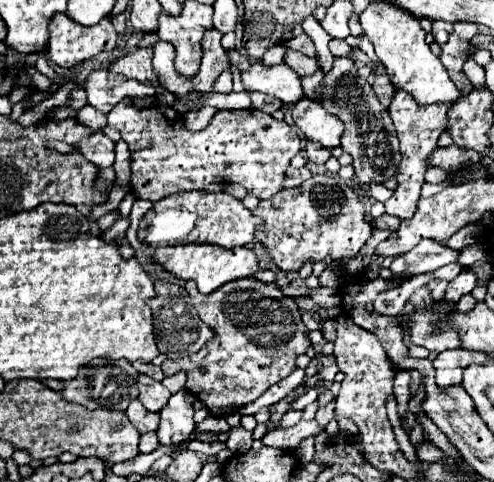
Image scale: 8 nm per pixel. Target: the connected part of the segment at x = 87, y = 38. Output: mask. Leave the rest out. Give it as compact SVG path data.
M58 14L50 20L50 42L48 58L62 66L72 68L84 60L94 58L102 50L114 50L116 30L110 18L100 20L92 28L84 28L66 14Z

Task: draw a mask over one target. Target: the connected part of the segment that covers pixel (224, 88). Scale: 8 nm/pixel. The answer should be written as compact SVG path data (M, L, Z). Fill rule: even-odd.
M226 70L222 72L222 76L218 76L216 84L214 84L216 92L232 92L232 72Z

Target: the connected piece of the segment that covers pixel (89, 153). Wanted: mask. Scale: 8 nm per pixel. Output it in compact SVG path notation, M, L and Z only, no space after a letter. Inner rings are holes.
M92 132L90 140L82 140L82 144L76 144L78 152L82 152L82 156L86 156L86 160L90 160L92 164L96 164L98 168L108 168L114 164L114 142L102 132Z

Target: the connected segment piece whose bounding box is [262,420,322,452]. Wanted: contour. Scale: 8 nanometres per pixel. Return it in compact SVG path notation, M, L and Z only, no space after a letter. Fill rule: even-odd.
M300 420L296 426L292 428L276 428L272 432L268 432L264 438L262 438L262 444L264 446L272 446L272 448L280 448L280 450L290 450L294 452L298 448L298 444L308 438L308 436L316 436L320 434L320 426L316 424L316 420L312 422L306 422L306 420Z

